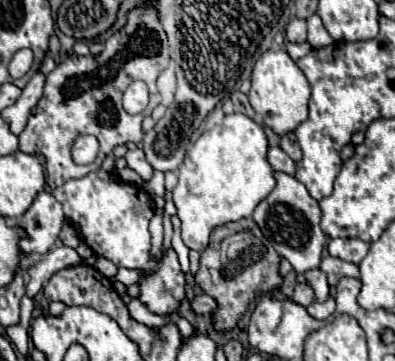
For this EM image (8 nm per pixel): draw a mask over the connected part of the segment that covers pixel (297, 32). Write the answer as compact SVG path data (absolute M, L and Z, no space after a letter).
M292 19L290 25L286 27L286 39L290 43L304 43L306 41L306 21Z

